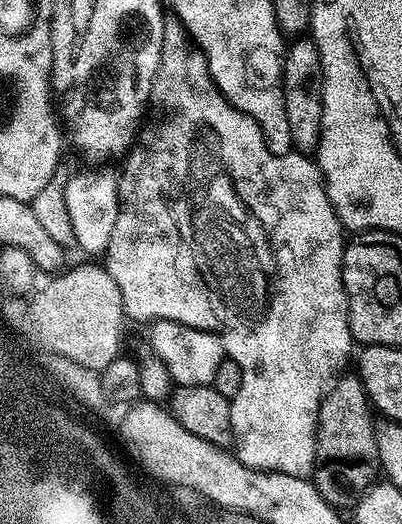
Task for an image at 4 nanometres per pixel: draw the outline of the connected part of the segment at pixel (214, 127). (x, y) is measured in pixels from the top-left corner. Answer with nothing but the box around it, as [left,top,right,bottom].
[103,17,355,479]

